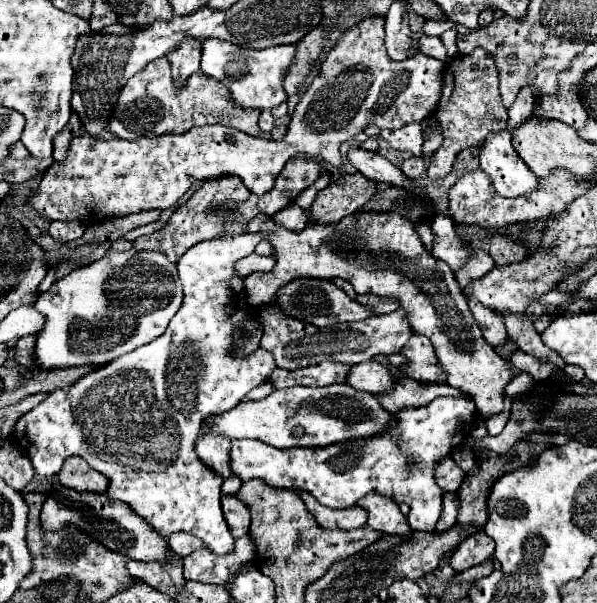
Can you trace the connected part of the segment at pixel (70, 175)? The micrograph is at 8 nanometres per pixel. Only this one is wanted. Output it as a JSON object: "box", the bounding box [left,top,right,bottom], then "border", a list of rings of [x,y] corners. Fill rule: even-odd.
{"box":[28,16,446,226],"border":[[[370,16],[342,32],[338,42],[326,54],[318,76],[312,78],[312,84],[300,96],[288,132],[282,140],[248,136],[240,130],[220,124],[192,128],[180,136],[156,136],[138,140],[120,140],[120,138],[98,140],[92,136],[76,136],[70,144],[66,158],[62,162],[54,162],[42,174],[38,188],[34,188],[32,194],[28,196],[28,204],[46,220],[78,220],[84,226],[92,226],[114,216],[130,216],[152,208],[166,210],[174,206],[190,190],[192,184],[228,174],[242,178],[248,190],[262,196],[266,194],[266,190],[270,190],[270,186],[274,186],[274,178],[280,174],[284,164],[298,152],[310,158],[320,158],[322,162],[328,162],[334,168],[338,168],[342,164],[340,144],[364,132],[364,128],[368,126],[390,130],[402,128],[406,124],[424,120],[438,108],[446,64],[422,52],[416,52],[404,62],[392,62],[384,46],[384,22],[386,20],[382,16]]]}

